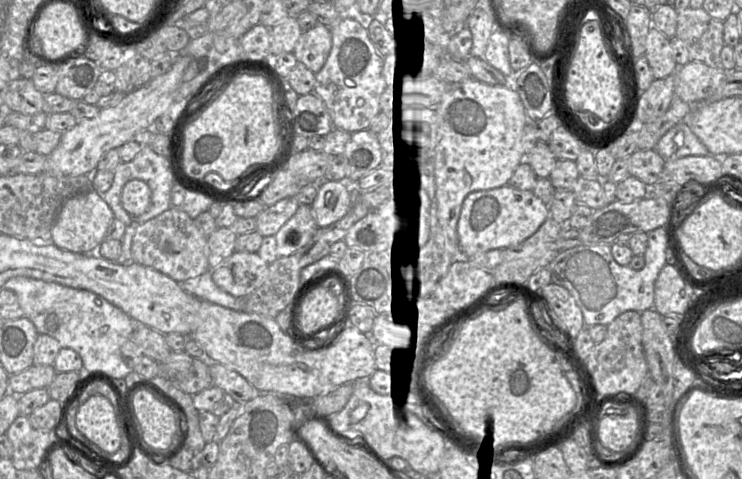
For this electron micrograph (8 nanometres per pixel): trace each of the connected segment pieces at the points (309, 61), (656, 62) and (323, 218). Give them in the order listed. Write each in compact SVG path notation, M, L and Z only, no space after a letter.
M319 23L312 29L302 33L295 45L293 54L298 62L304 64L316 74L324 66L331 46L331 29Z
M651 27L645 42L645 53L655 79L666 78L677 71L671 41L656 27Z
M323 181L317 184L317 197L311 205L315 221L324 228L342 219L353 205L353 186L343 181Z

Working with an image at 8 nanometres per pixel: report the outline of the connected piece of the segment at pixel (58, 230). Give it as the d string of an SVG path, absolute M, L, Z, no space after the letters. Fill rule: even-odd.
M94 189L77 193L68 198L59 210L51 230L52 244L73 253L94 253L106 238L106 231L114 218L114 213L102 194Z

